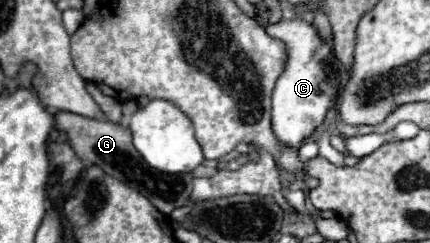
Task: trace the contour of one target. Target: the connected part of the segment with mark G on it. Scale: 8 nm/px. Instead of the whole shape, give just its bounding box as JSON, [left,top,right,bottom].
[56,113,192,215]

